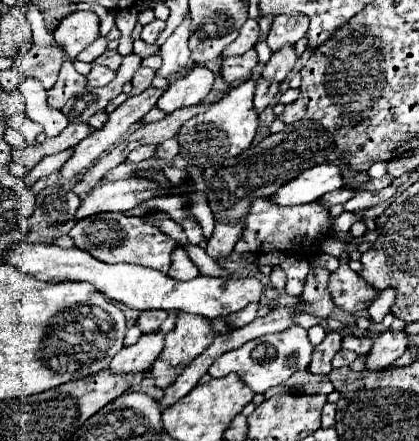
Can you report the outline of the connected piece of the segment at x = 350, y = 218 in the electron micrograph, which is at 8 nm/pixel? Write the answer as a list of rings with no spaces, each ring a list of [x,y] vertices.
[[[343,212],[335,220],[335,225],[333,225],[333,231],[335,231],[335,238],[340,241],[347,243],[347,235],[353,223],[357,220],[357,215],[355,212]]]

